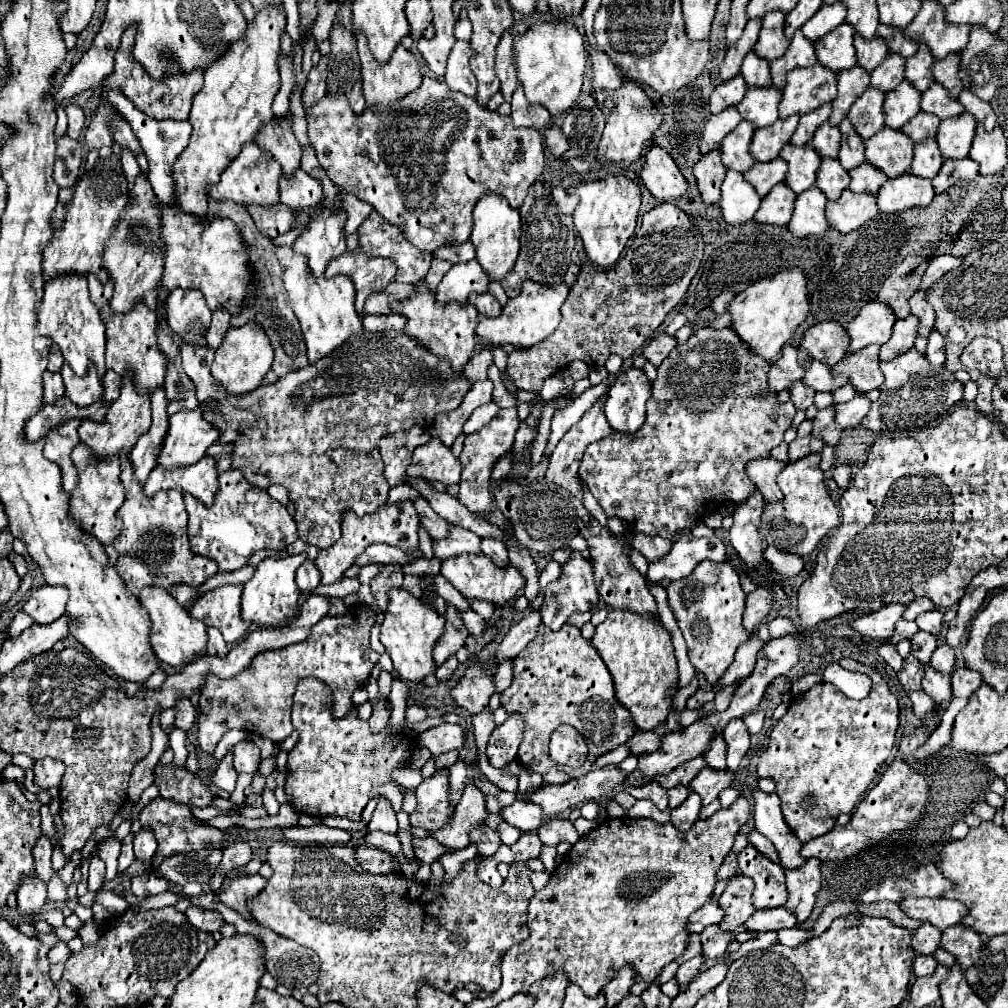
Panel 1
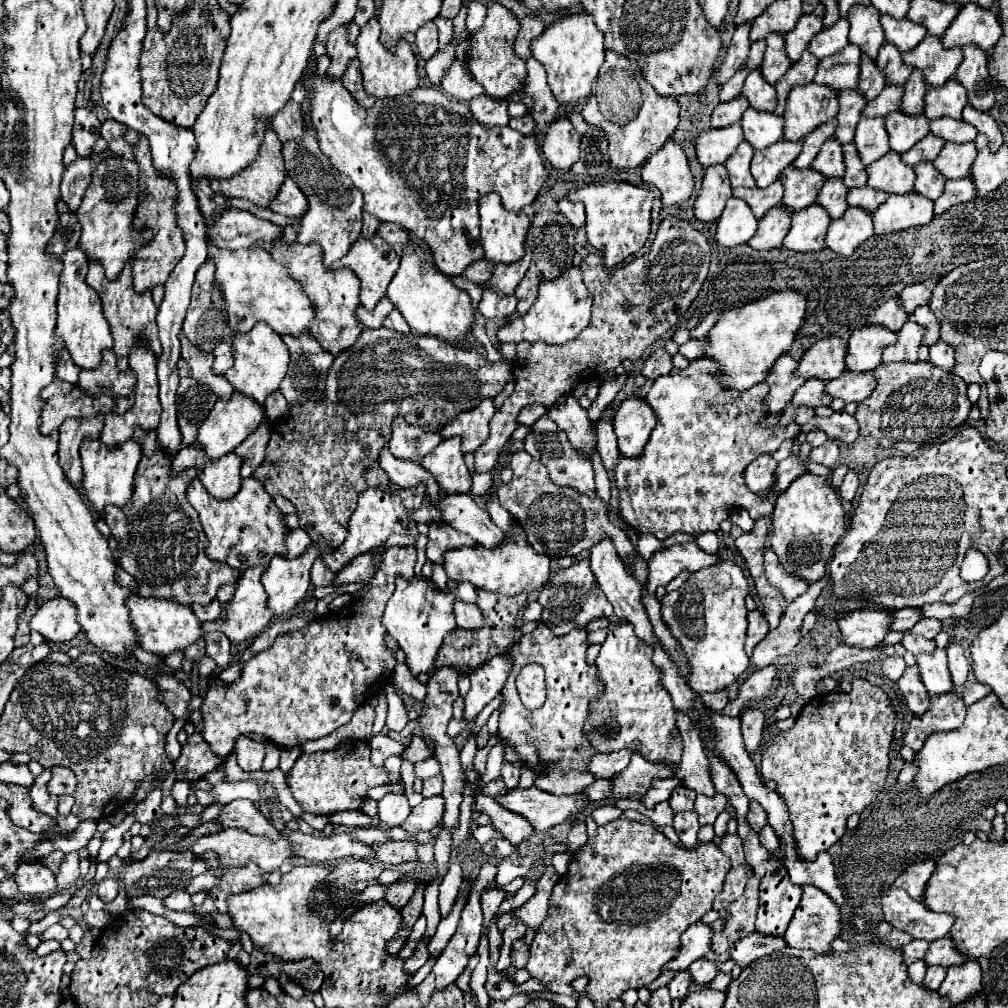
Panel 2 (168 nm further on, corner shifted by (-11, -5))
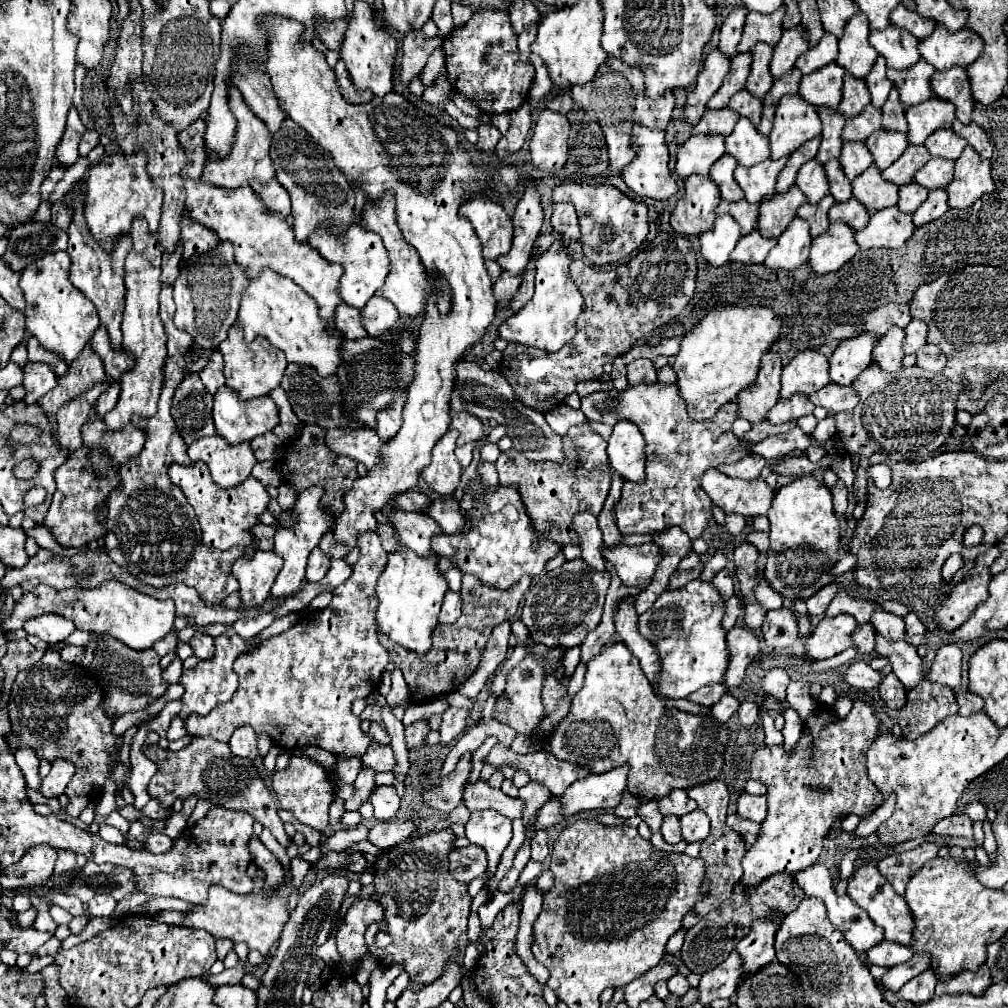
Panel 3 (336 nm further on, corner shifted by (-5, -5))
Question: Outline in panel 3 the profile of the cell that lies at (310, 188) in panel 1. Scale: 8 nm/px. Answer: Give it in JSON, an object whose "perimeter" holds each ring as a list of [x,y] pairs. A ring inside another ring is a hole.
{"perimeter":[[[249,181],[249,185],[253,187],[253,191],[261,197],[261,201],[265,203],[265,207],[271,211],[271,213],[279,213],[283,217],[287,217],[291,213],[291,203],[289,203],[289,195],[285,193],[285,189],[275,181]]]}

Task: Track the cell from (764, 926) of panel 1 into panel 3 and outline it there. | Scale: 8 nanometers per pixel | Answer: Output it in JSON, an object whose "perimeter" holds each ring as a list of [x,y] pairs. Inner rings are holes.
{"perimeter":[[[733,951],[733,955],[729,955],[729,959],[725,959],[725,963],[721,963],[721,967],[715,967],[713,971],[709,971],[701,977],[701,981],[697,985],[699,1003],[703,1007],[709,1007],[709,1003],[717,997],[729,999],[737,991],[739,975],[741,975],[741,961],[737,959],[737,953]]]}

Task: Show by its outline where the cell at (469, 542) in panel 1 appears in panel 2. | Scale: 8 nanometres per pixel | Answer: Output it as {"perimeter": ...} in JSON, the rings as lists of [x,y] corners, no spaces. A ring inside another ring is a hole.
{"perimeter":[[[441,523],[429,525],[429,543],[427,543],[427,559],[433,563],[443,563],[443,555],[447,551],[453,549],[461,549],[461,547],[479,547],[479,543],[475,539],[471,539],[469,535],[463,535],[461,531],[453,529],[449,523]]]}

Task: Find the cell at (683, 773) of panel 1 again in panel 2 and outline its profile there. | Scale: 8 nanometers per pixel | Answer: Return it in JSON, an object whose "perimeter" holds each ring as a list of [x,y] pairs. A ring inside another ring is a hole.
{"perimeter":[[[671,777],[671,779],[659,779],[659,781],[655,781],[655,783],[651,785],[651,789],[647,791],[647,795],[643,797],[645,807],[655,807],[657,803],[667,801],[667,799],[671,797],[673,789],[675,789],[675,787],[679,787],[679,785],[683,785],[683,781],[681,781],[681,779],[677,779],[677,777]]]}

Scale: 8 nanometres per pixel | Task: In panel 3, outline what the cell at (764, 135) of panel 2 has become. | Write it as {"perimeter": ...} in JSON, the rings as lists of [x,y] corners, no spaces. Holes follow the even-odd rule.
{"perimeter":[[[739,119],[733,133],[725,137],[725,151],[743,167],[753,167],[769,159],[769,141],[747,121]]]}

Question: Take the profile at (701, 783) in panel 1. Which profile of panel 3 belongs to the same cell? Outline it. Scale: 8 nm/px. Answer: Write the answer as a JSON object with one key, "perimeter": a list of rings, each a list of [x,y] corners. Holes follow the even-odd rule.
{"perimeter":[[[699,809],[689,815],[683,815],[679,821],[681,821],[683,841],[687,841],[687,843],[703,841],[709,835],[709,817]]]}

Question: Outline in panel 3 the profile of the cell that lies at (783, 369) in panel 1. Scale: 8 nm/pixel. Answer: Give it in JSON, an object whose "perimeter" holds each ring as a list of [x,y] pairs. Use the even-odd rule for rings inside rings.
{"perimeter":[[[765,353],[761,357],[761,369],[755,383],[737,395],[739,417],[747,419],[749,423],[763,421],[767,411],[779,401],[779,379],[781,359],[773,353]]]}

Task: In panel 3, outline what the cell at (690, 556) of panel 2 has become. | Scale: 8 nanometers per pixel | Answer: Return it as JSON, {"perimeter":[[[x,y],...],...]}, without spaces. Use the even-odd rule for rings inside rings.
{"perimeter":[[[655,543],[643,545],[613,545],[601,547],[601,553],[607,563],[611,563],[619,579],[629,587],[645,589],[661,561],[661,551]]]}

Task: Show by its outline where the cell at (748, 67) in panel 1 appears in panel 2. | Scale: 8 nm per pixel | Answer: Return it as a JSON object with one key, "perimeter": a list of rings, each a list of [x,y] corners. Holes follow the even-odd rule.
{"perimeter":[[[759,69],[751,71],[751,75],[745,79],[743,95],[749,99],[751,107],[757,111],[773,111],[777,107],[775,87],[763,79]]]}

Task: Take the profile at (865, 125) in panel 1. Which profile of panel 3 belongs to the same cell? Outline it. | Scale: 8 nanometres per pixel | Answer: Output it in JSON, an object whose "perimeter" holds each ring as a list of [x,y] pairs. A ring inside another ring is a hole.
{"perimeter":[[[845,143],[839,165],[849,181],[853,181],[857,175],[861,175],[869,165],[873,163],[873,155],[865,151],[865,143]]]}

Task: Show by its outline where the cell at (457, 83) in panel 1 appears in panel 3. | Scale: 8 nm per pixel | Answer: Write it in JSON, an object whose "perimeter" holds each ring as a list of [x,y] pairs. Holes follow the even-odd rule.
{"perimeter":[[[481,115],[481,119],[483,119],[483,125],[477,129],[477,131],[479,131],[479,141],[477,141],[475,147],[477,147],[481,153],[493,153],[497,141],[501,139],[501,133],[491,125],[491,117]]]}

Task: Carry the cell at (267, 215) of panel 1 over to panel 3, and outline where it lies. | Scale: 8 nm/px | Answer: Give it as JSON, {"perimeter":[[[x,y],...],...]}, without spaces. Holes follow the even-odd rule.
{"perimeter":[[[183,217],[181,219],[179,245],[181,245],[183,259],[189,259],[193,255],[199,255],[199,253],[205,253],[205,251],[217,247],[219,239],[207,227],[201,227],[199,223],[193,223],[193,219],[189,219],[189,217]]]}

